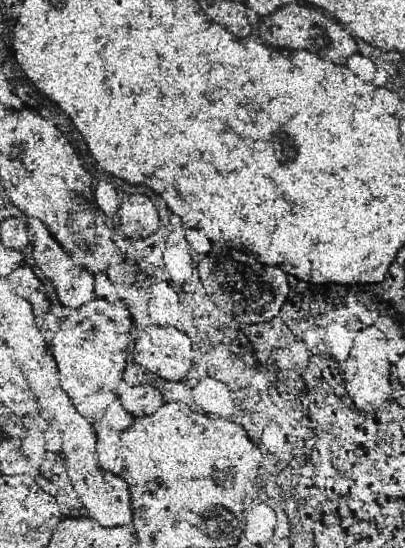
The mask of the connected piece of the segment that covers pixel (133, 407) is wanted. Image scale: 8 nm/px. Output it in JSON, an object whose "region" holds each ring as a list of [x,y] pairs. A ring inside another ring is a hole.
{"region":[[[136,386],[130,390],[130,394],[124,398],[124,408],[132,412],[132,416],[144,416],[154,414],[162,406],[162,396],[152,386]]]}

